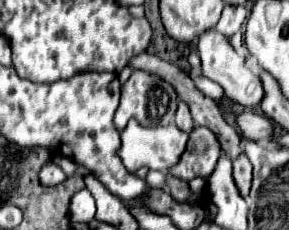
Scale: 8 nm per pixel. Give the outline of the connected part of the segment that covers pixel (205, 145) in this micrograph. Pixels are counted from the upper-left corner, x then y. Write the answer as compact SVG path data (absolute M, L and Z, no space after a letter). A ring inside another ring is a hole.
M199 126L189 134L189 144L179 164L169 172L187 182L197 176L209 178L209 174L213 174L217 166L219 156L221 156L221 148L215 134L209 128Z

